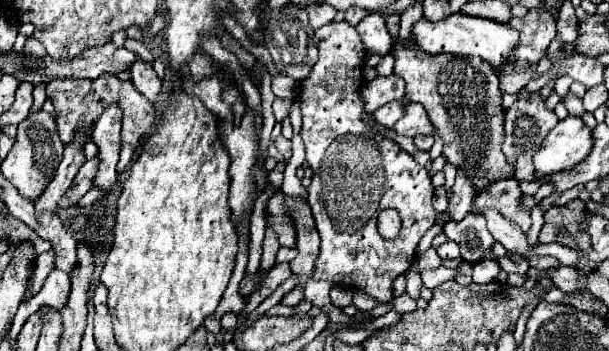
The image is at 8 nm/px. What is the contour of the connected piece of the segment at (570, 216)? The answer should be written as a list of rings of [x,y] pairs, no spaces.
[[[580,199],[570,201],[564,207],[550,207],[544,213],[544,227],[540,233],[540,243],[552,243],[556,241],[560,235],[570,235],[576,241],[576,247],[580,251],[588,251],[590,249],[590,235],[580,231],[582,225],[586,223],[588,217],[588,209],[586,203]]]

